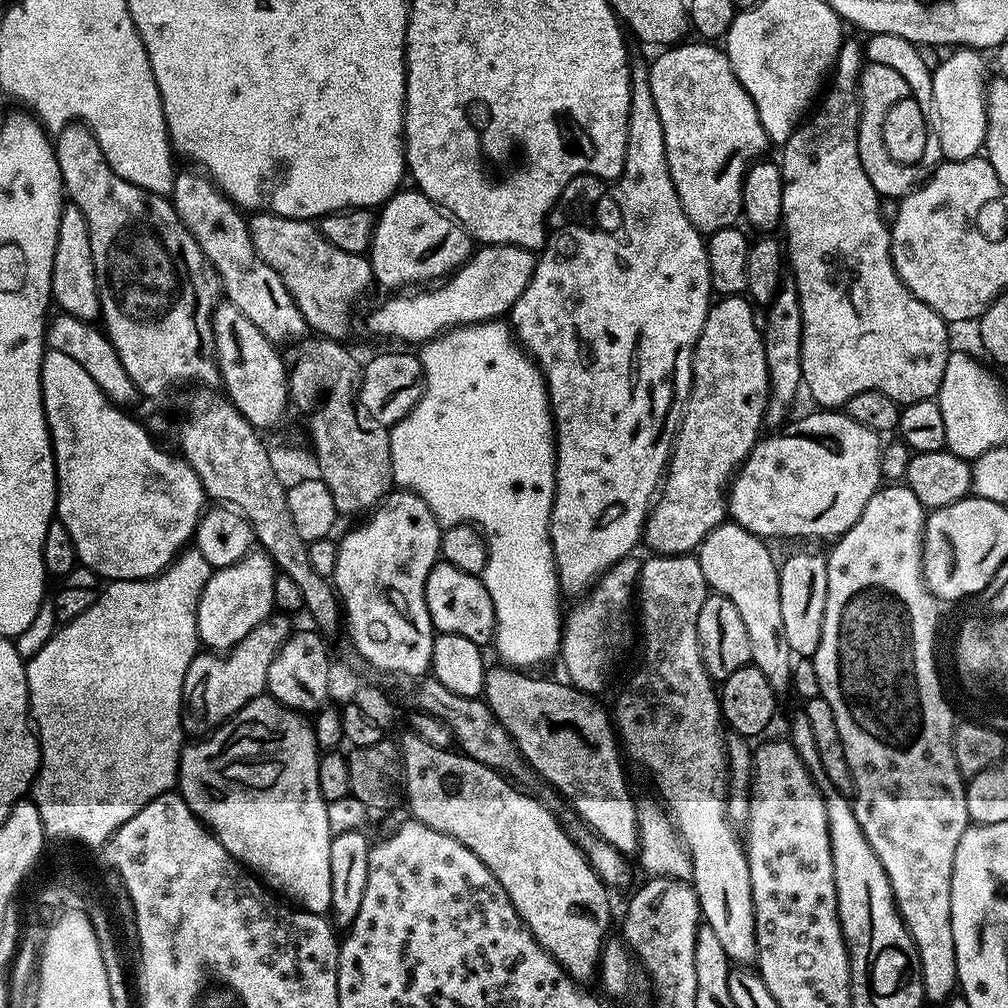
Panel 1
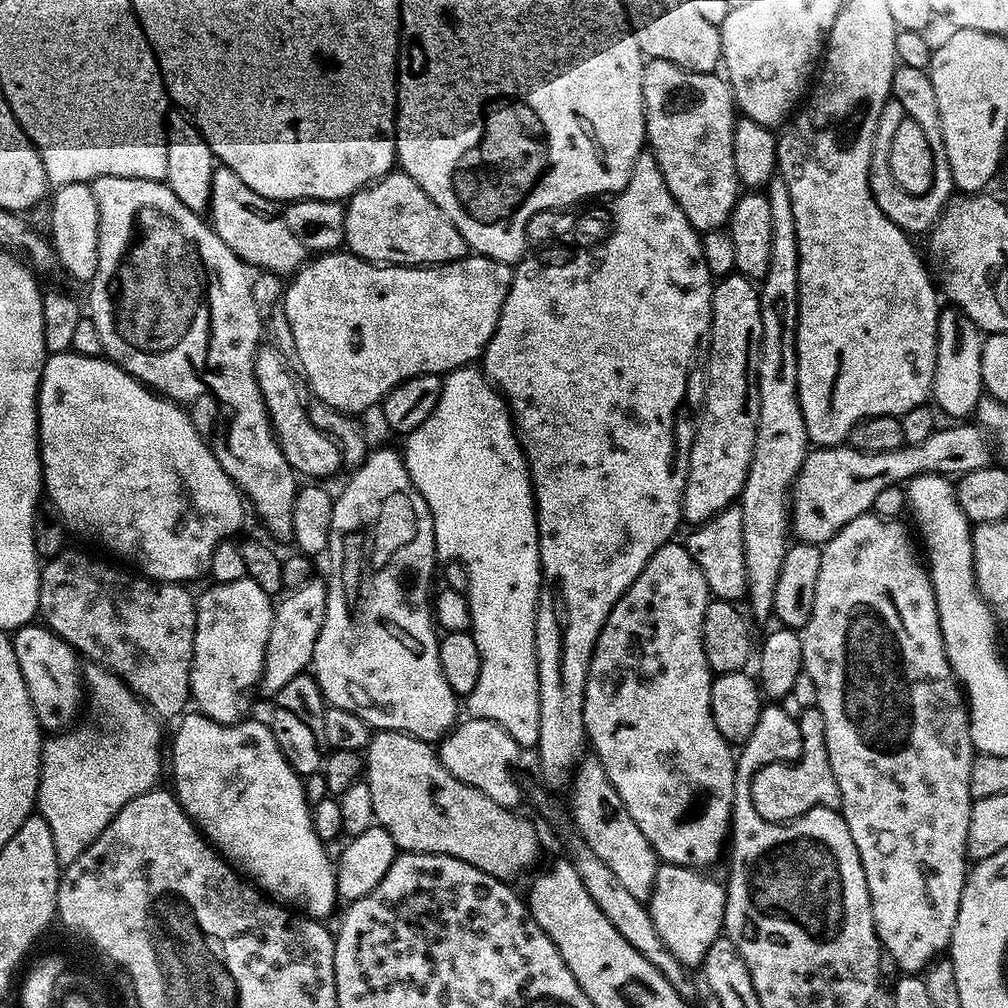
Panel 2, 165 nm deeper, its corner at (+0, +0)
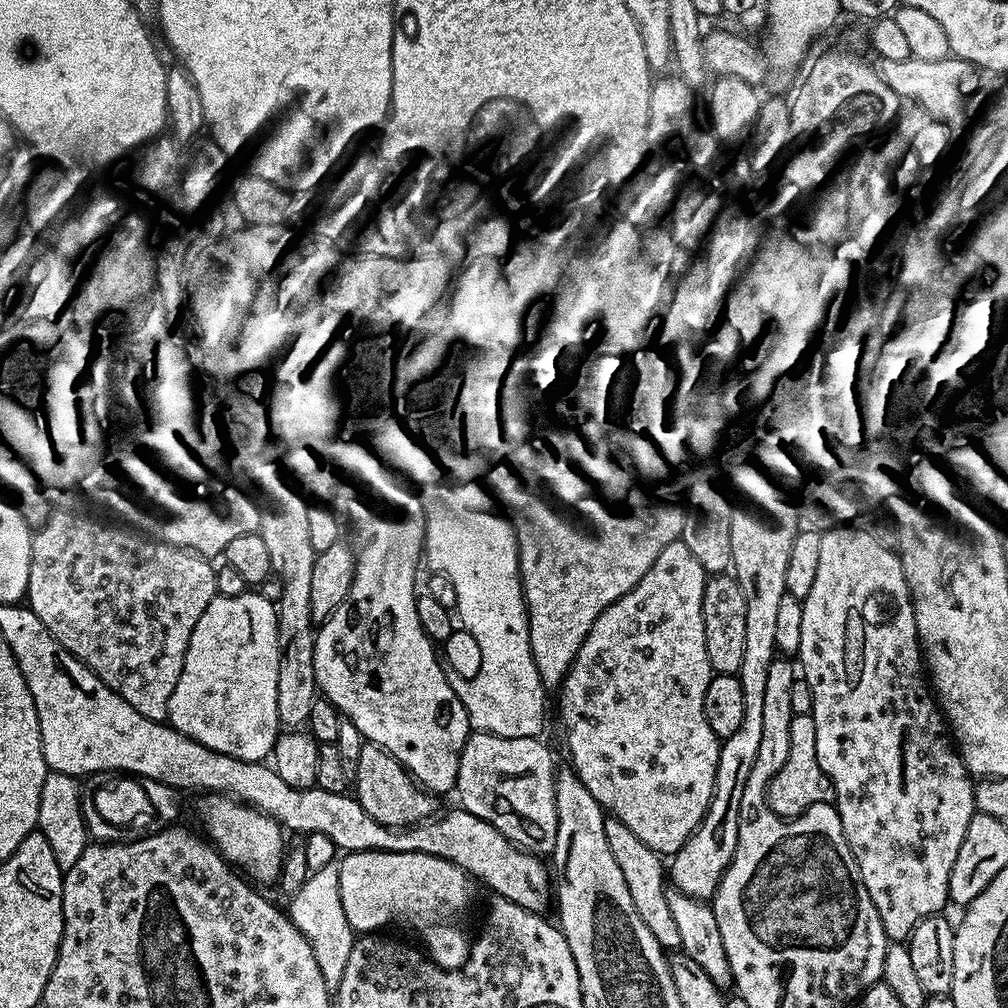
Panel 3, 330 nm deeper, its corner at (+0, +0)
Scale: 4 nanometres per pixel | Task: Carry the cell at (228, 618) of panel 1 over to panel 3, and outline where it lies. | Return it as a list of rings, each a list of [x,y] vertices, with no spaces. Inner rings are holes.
[[[245,590],[241,596],[216,597],[202,610],[194,634],[190,634],[190,646],[184,655],[182,674],[174,694],[170,694],[167,723],[183,736],[197,740],[215,752],[228,754],[230,758],[264,762],[272,755],[276,738],[282,731],[278,718],[278,618],[277,605],[260,596],[259,591]]]

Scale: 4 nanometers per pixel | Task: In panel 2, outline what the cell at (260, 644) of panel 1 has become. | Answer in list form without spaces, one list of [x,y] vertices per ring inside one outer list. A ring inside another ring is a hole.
[[[313,578],[310,582],[306,582],[306,586],[288,592],[275,605],[270,626],[270,638],[266,642],[264,669],[258,685],[258,692],[261,692],[262,695],[275,698],[278,690],[282,690],[282,686],[286,686],[286,682],[290,682],[290,678],[303,676],[309,671],[314,646],[318,642],[318,634],[322,630],[322,622],[326,618],[327,601],[327,583],[323,579]]]

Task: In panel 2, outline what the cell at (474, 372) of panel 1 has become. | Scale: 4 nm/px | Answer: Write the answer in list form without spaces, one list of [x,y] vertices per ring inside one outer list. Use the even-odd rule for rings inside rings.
[[[476,366],[456,368],[453,372],[443,377],[442,398],[438,398],[438,406],[434,406],[434,414],[422,422],[412,432],[407,433],[408,440],[402,447],[402,455],[406,470],[413,480],[413,484],[422,494],[422,498],[428,503],[428,509],[434,522],[434,542],[436,554],[441,561],[456,560],[462,566],[466,566],[466,574],[470,578],[470,586],[466,593],[470,606],[470,629],[474,642],[478,642],[478,654],[482,658],[482,674],[478,678],[478,686],[466,698],[468,704],[467,715],[477,720],[489,720],[498,722],[514,742],[520,744],[521,749],[530,750],[536,748],[540,737],[540,711],[538,710],[538,666],[536,665],[536,606],[540,602],[540,551],[538,550],[538,522],[536,521],[536,497],[532,494],[532,476],[528,472],[528,460],[524,451],[520,448],[520,439],[516,436],[516,429],[512,423],[507,403],[503,396],[496,390],[495,384],[484,375],[483,371]]]

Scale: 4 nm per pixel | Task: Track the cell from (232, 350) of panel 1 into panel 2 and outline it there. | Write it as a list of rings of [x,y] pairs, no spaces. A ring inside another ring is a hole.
[[[267,346],[256,353],[256,381],[262,398],[268,407],[268,417],[272,420],[272,431],[280,443],[286,462],[297,474],[304,478],[325,478],[337,475],[342,468],[342,457],[339,445],[328,433],[323,432],[308,420],[306,404],[300,401],[300,392],[296,389],[296,380],[288,373],[288,364]]]

